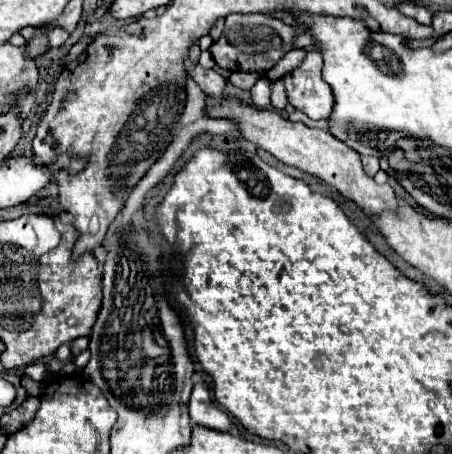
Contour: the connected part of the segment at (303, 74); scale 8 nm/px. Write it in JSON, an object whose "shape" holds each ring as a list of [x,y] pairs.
{"shape":[[[307,52],[301,66],[283,76],[289,104],[305,112],[311,120],[329,118],[333,110],[333,92],[321,78],[321,54]]]}

